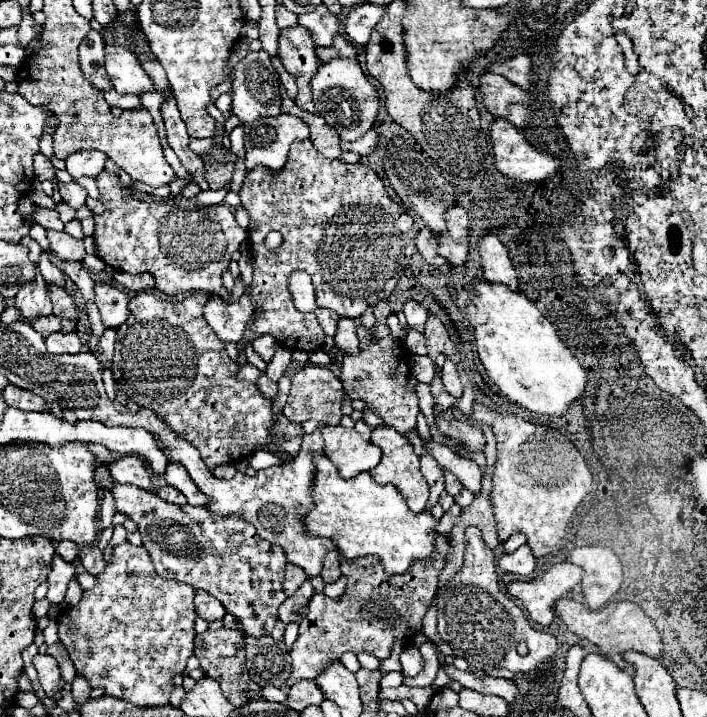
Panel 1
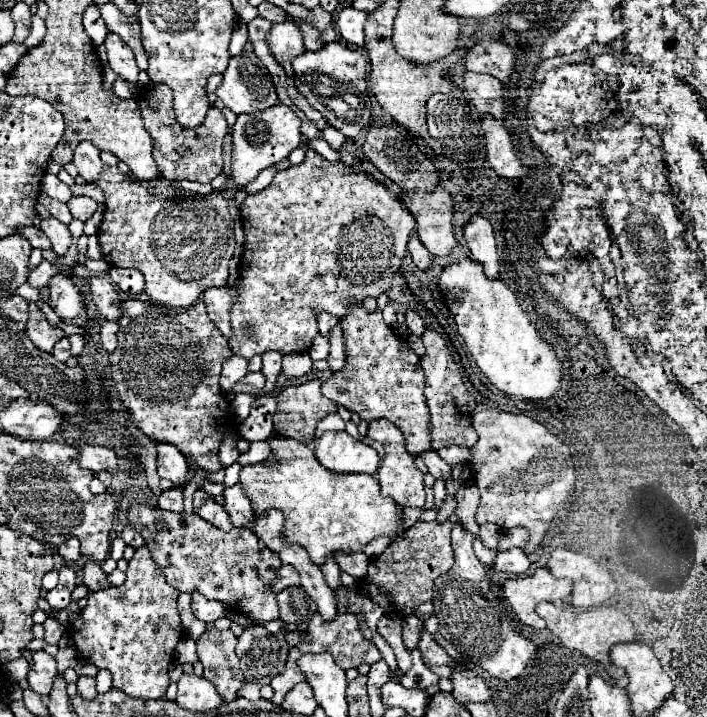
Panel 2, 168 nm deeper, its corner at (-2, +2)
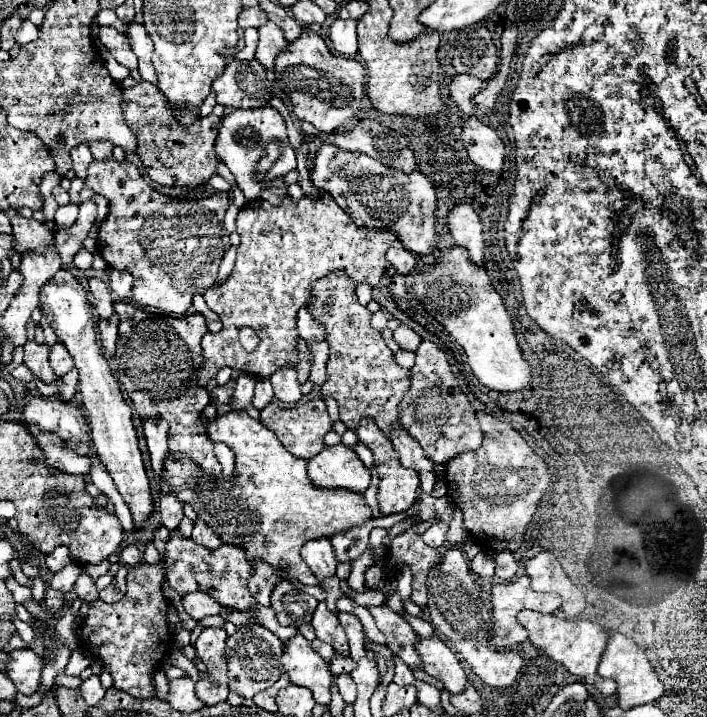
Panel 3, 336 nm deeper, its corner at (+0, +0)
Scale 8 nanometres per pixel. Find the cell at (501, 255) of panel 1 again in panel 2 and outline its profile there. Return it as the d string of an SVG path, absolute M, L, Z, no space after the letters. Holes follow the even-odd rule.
M479 214L473 215L463 227L463 235L473 259L477 259L483 265L485 275L497 277L499 261L497 261L497 243L491 223Z

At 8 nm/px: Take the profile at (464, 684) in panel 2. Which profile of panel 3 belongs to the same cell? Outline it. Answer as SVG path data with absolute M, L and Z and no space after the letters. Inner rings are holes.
M419 637L419 653L423 653L425 673L443 681L449 693L463 693L469 679L463 671L463 665L457 661L455 653L439 639Z

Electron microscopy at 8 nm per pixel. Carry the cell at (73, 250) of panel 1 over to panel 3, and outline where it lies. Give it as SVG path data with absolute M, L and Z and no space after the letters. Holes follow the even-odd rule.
M11 217L13 237L15 237L15 251L39 251L45 253L53 243L53 231L35 219L25 217Z

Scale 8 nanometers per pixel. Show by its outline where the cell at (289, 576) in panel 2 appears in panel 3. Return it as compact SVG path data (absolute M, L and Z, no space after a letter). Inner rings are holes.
M257 563L255 565L255 573L249 581L249 589L255 595L255 599L259 601L259 605L269 605L271 599L271 591L275 589L275 585L281 581L281 573L269 565L269 563Z

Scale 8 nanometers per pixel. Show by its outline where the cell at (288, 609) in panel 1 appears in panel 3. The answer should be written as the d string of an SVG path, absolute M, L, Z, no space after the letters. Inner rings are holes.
M281 581L271 595L271 607L275 609L275 615L281 625L301 627L305 623L311 623L317 599L307 593L301 593L289 581Z

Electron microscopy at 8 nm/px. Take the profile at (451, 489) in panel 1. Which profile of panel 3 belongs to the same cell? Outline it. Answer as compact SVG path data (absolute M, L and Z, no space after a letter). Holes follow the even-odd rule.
M407 431L393 433L389 439L391 439L395 451L399 453L399 461L405 467L415 469L415 471L433 471L435 463L425 455L423 447Z

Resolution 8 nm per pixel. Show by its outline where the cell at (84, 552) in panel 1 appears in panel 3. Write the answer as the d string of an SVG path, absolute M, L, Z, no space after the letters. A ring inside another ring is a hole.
M81 571L81 575L77 577L73 589L75 589L77 597L83 599L83 601L87 601L87 603L93 603L93 601L99 599L99 591L95 587L95 581L85 571Z

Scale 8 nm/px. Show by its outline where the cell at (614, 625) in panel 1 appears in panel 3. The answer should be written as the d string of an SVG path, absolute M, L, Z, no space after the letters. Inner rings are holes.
M529 609L519 613L519 621L521 621L521 625L527 627L531 643L535 643L551 659L565 665L565 669L569 673L583 677L583 681L591 683L597 691L601 691L601 695L613 695L615 693L615 689L617 689L615 681L603 679L597 675L597 665L599 665L601 653L607 647L609 629L605 629L603 625L599 625L591 619L563 619L563 617L557 617L553 613L545 615L539 611L529 611Z

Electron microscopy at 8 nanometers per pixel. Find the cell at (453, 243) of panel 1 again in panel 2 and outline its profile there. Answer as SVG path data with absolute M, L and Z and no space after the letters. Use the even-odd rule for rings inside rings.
M399 189L397 199L417 221L417 237L431 255L445 257L455 247L455 235L451 225L453 199L443 189L433 191L405 191Z

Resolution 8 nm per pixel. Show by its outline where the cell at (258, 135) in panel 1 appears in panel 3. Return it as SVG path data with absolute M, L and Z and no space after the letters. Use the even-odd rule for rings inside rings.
M271 105L261 109L235 109L229 113L221 123L215 153L235 175L239 189L249 201L259 197L259 191L267 181L273 181L275 177L285 175L297 167L295 151L285 133L285 119Z

